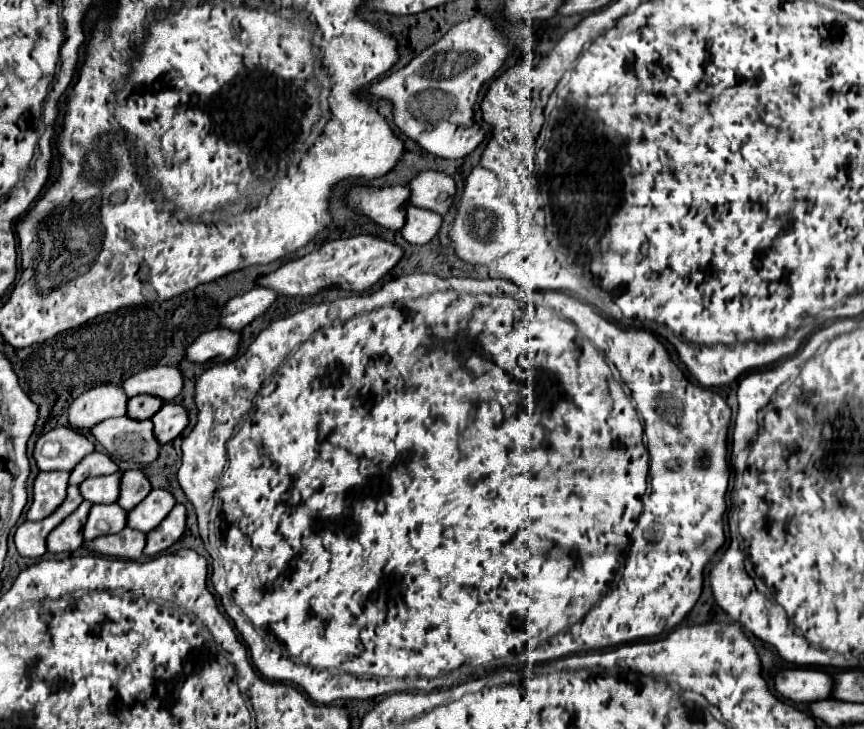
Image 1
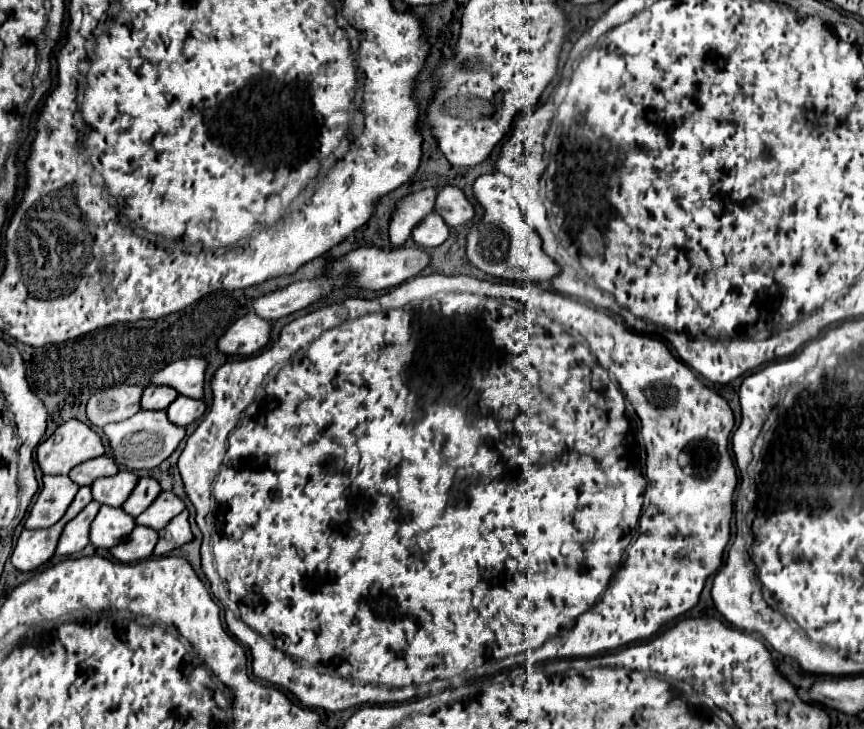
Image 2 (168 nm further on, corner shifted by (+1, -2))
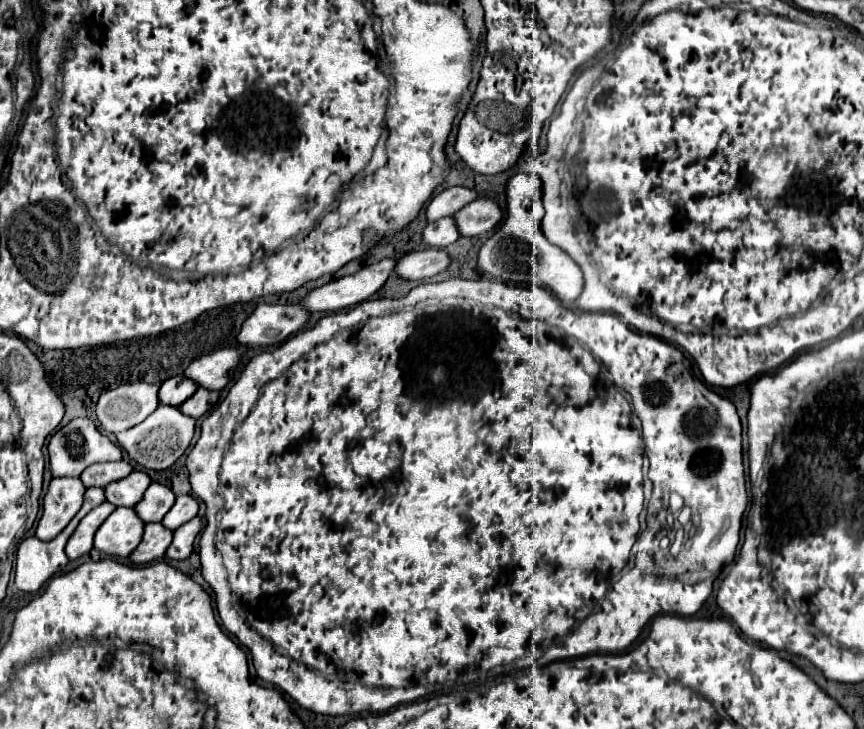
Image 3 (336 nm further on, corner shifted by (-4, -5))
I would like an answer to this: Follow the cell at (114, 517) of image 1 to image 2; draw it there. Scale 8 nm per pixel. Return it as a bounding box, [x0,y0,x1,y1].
[91,505,135,549]

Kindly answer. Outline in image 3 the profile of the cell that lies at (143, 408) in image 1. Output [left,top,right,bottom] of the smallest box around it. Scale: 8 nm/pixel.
[160,374,198,406]

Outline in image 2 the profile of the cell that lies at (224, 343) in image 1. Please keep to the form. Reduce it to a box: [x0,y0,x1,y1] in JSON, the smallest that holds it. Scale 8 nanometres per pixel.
[217,313,271,355]

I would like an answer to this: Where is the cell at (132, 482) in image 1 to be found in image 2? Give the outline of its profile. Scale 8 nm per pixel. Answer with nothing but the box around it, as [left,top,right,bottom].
[123,477,161,517]

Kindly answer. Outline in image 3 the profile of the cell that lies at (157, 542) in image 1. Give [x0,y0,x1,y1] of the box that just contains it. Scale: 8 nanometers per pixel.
[166,516,202,560]

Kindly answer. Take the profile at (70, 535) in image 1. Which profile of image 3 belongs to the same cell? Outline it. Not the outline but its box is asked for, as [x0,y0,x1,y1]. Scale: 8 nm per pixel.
[66,502,116,560]

